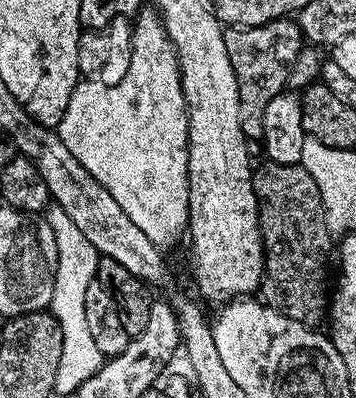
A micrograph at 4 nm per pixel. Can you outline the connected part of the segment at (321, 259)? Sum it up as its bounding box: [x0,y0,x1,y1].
[254,160,332,328]

